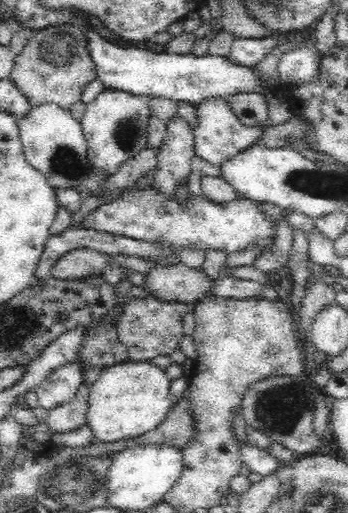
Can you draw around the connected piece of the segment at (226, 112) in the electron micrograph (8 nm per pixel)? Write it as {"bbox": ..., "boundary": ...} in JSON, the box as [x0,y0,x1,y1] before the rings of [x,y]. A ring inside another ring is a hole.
{"bbox":[193,91,292,168],"boundary":[[[270,91],[264,96],[264,99],[268,106],[268,119],[261,126],[250,129],[240,125],[238,118],[232,114],[222,99],[214,98],[214,100],[200,102],[200,104],[196,105],[199,124],[193,130],[195,156],[207,164],[222,168],[230,160],[238,157],[238,154],[250,149],[254,142],[268,130],[271,130],[273,126],[282,126],[292,119],[288,106],[284,105],[284,102],[279,98],[274,98]]]}

